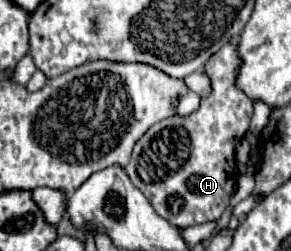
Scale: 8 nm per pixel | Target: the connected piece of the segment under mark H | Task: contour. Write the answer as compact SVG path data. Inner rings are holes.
M239 36L231 38L205 66L213 82L213 92L201 100L199 110L151 126L137 140L125 168L131 182L149 198L155 212L177 228L219 220L235 192L235 146L249 130L253 114L251 98L235 84L243 64L237 44Z

